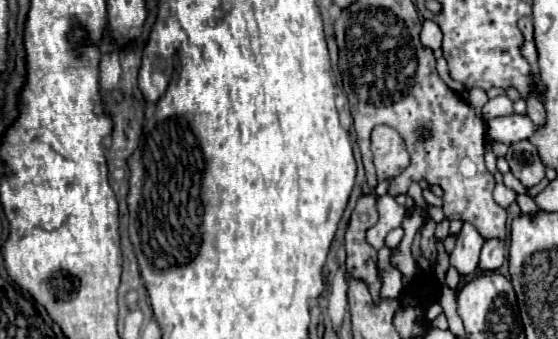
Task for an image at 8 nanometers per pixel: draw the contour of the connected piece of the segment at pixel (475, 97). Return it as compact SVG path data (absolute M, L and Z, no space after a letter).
M474 87L474 89L468 91L468 103L474 107L474 111L476 111L478 117L482 117L482 107L484 107L486 101L488 101L488 97L486 97L486 91L484 89Z

